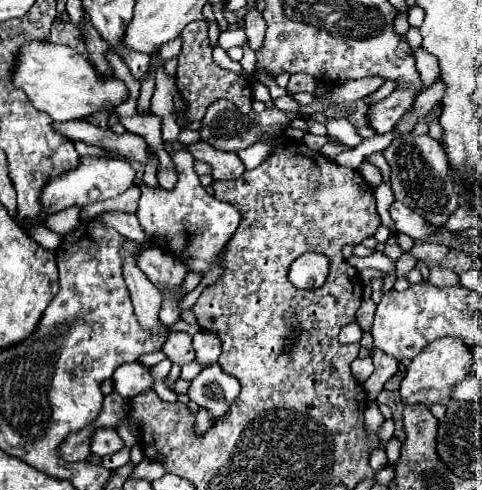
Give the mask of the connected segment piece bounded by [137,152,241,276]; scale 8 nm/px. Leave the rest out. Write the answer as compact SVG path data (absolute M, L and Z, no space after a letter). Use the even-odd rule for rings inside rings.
M179 152L173 154L171 160L179 170L177 186L173 190L165 190L159 186L151 188L145 182L137 184L141 188L137 220L149 242L157 242L167 252L171 252L187 268L187 272L207 276L217 260L217 254L221 254L223 246L237 230L241 214L231 204L219 202L217 198L205 192L205 188L199 182L199 176L193 170L191 154Z

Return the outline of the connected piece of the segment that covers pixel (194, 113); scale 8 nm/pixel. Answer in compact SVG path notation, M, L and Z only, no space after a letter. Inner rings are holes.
M199 20L199 22L187 24L187 28L183 28L183 32L181 32L181 40L183 40L183 48L181 48L181 54L177 56L179 64L177 64L175 82L177 82L177 90L183 98L183 102L187 106L185 118L187 120L201 120L205 116L205 110L209 108L209 104L215 102L217 98L227 98L241 112L249 112L249 108L251 108L251 84L247 82L247 78L233 74L229 70L223 70L213 62L211 46L207 40L207 22Z

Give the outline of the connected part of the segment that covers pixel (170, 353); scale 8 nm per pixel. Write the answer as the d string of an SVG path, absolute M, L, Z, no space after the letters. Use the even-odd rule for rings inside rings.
M171 332L163 344L165 356L175 364L187 364L195 360L195 352L191 346L191 336L187 332Z

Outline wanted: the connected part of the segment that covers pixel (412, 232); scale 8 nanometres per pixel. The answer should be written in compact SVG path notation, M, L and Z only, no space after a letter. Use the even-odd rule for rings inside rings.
M395 200L395 202L389 206L389 216L391 216L391 220L393 220L393 226L395 226L399 232L411 236L413 240L437 232L437 228L429 226L419 214L415 214L411 208L407 208L407 206L405 206L403 202L399 202L399 200Z

